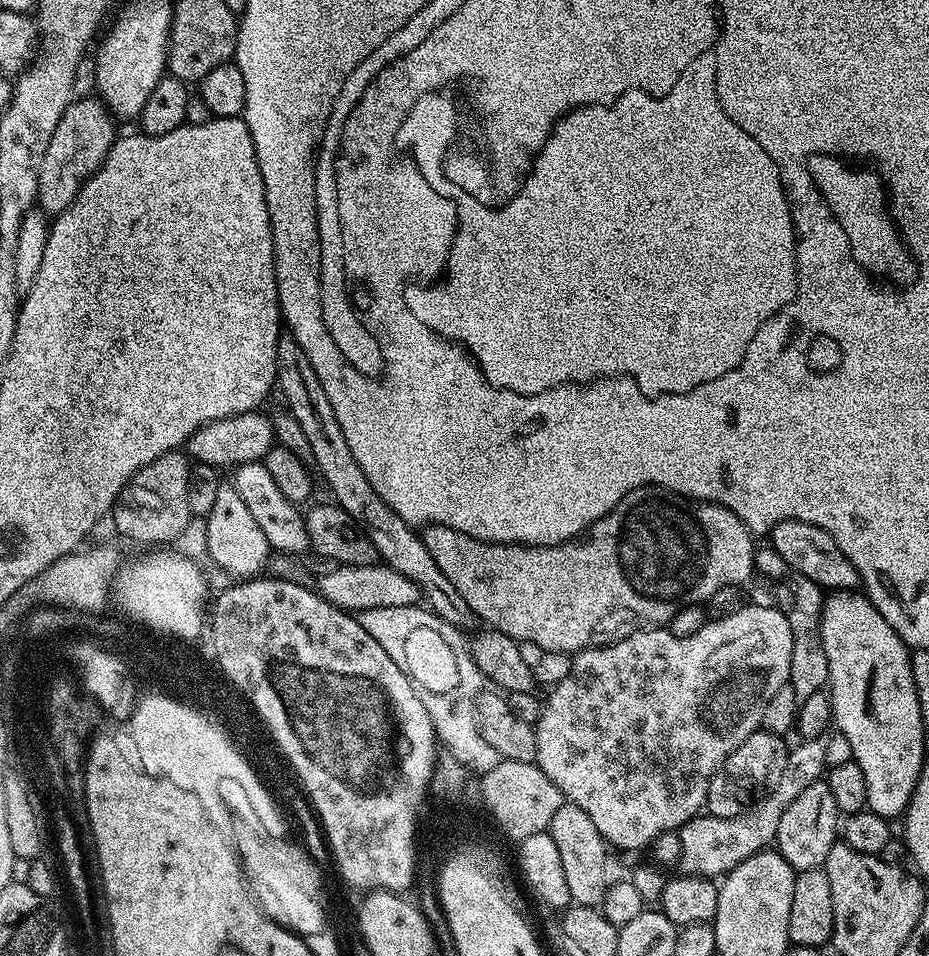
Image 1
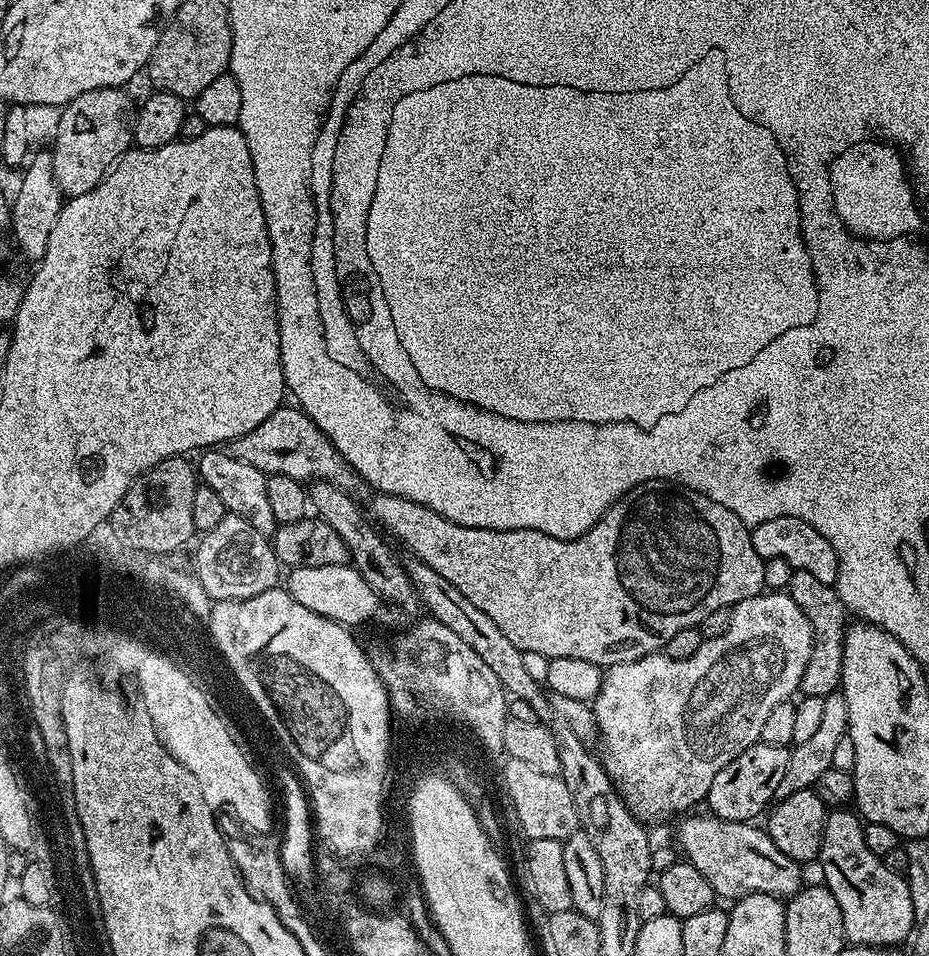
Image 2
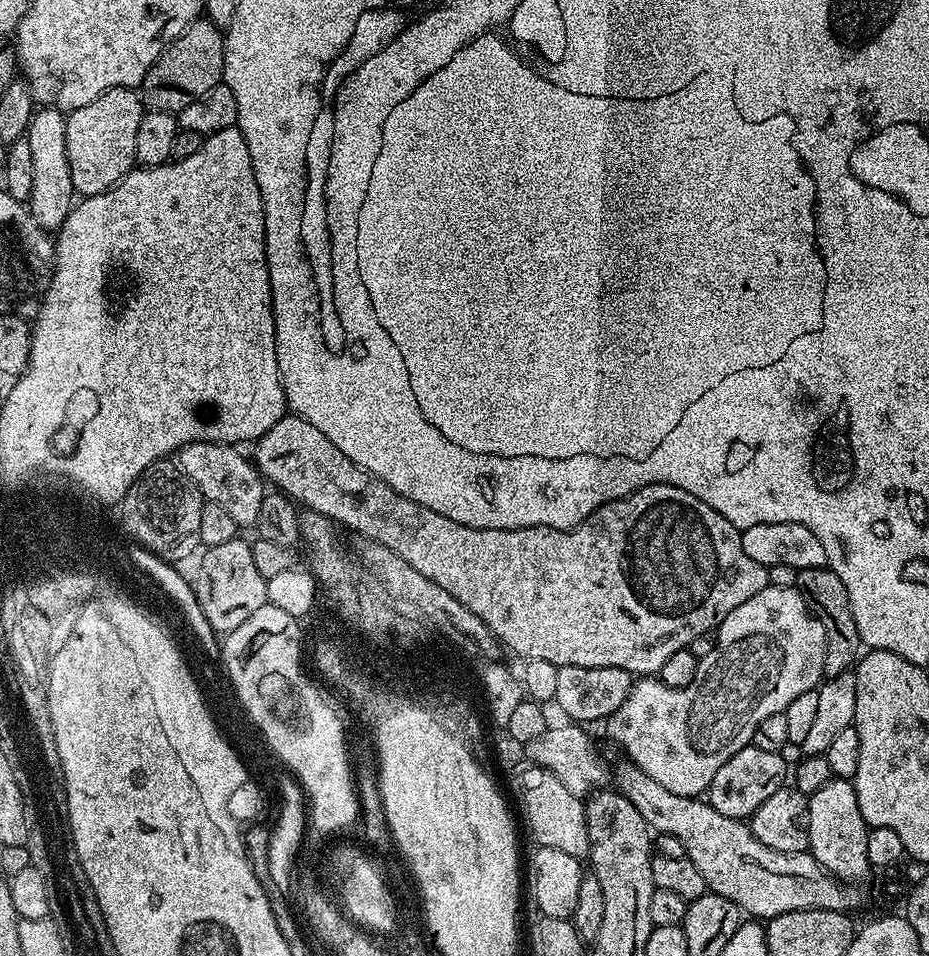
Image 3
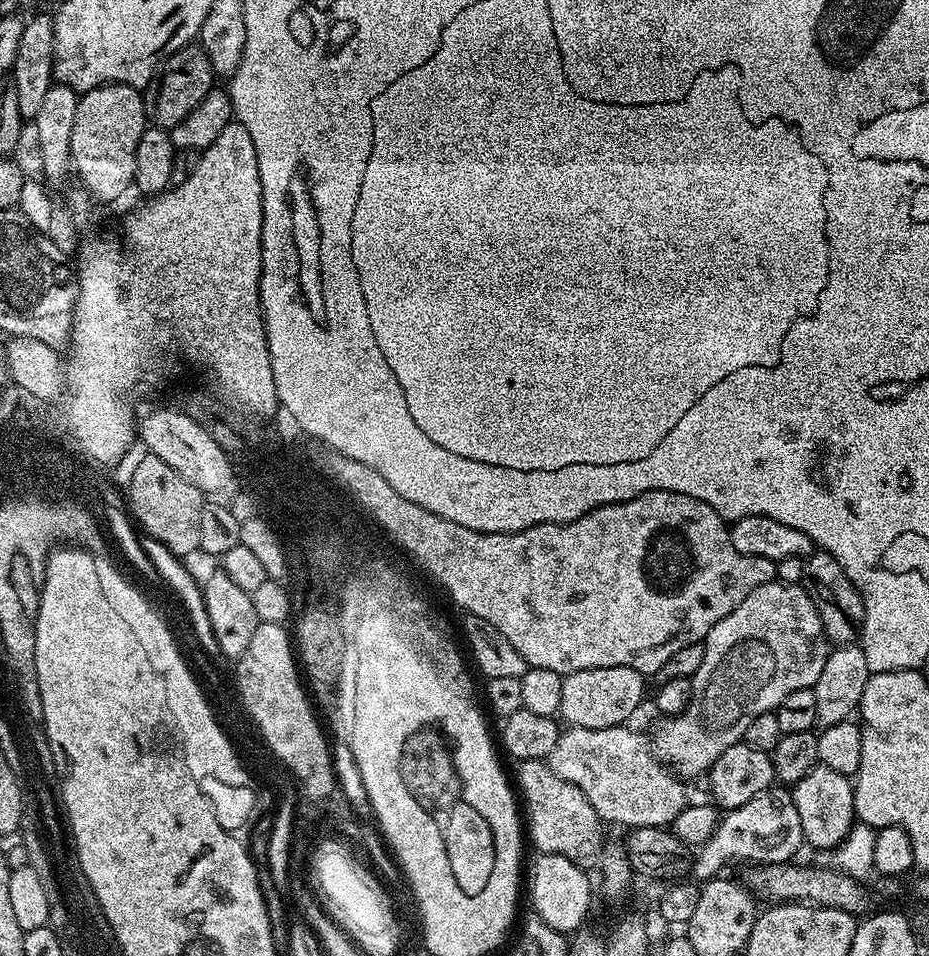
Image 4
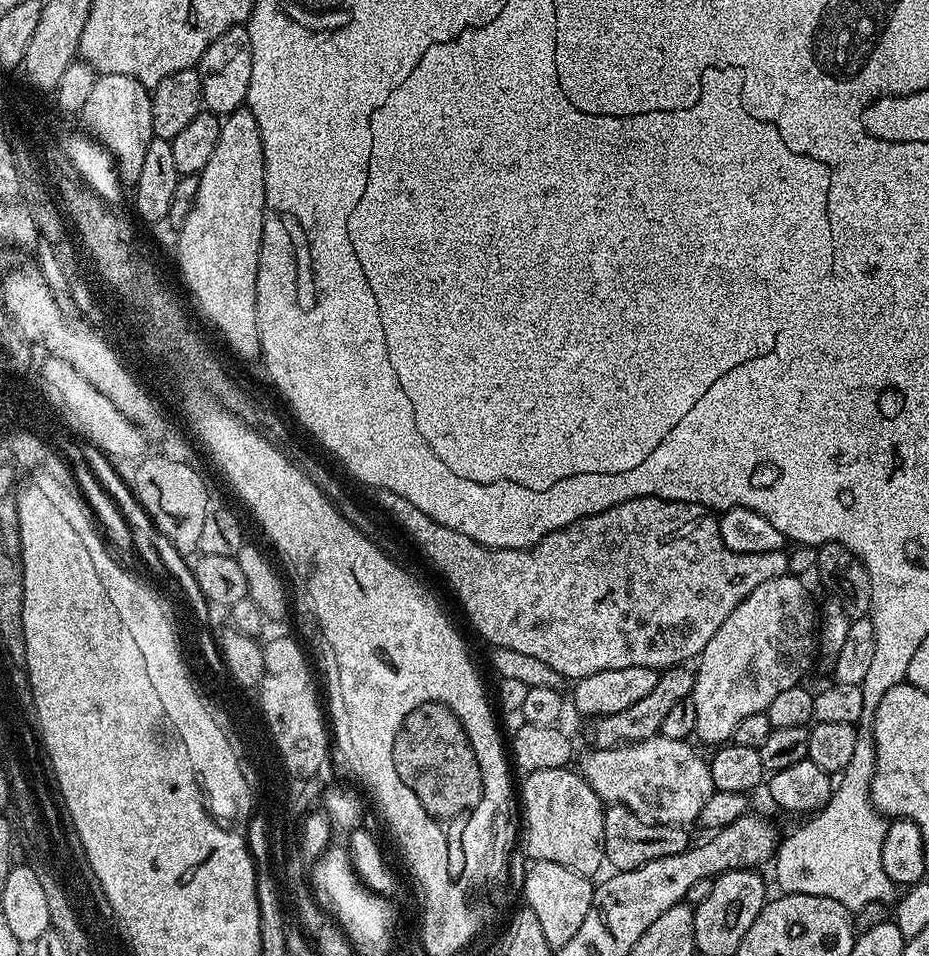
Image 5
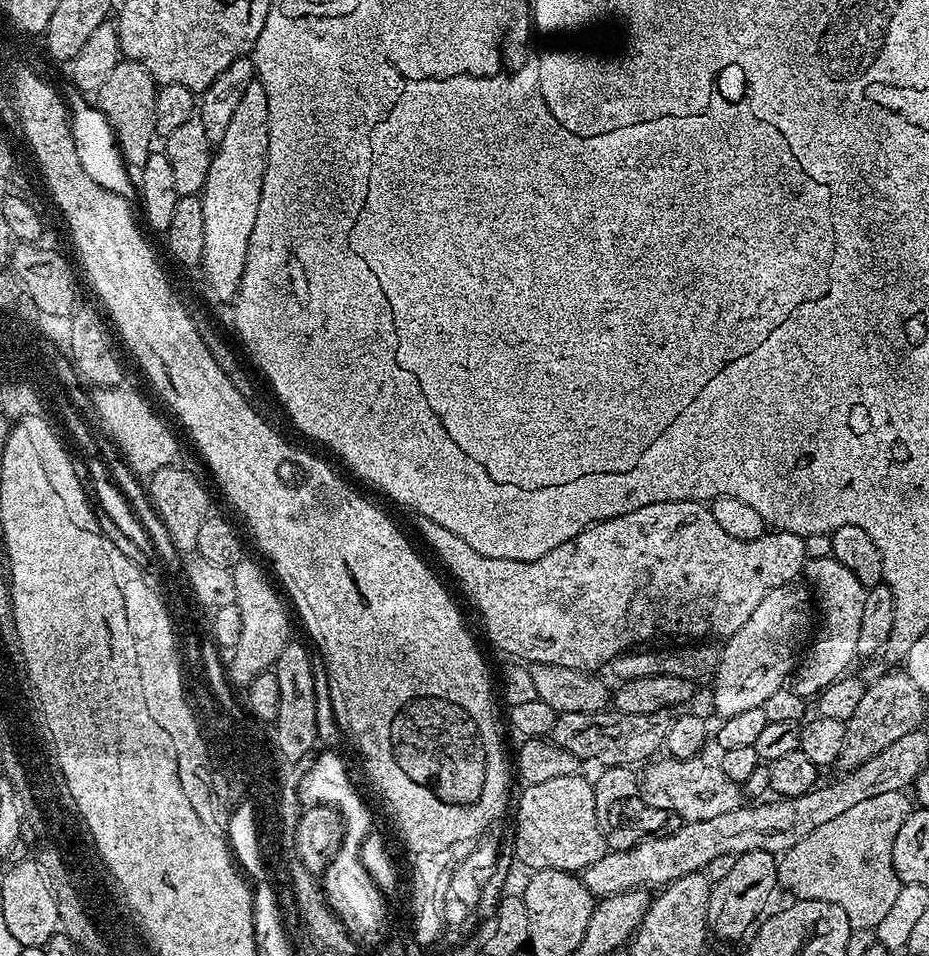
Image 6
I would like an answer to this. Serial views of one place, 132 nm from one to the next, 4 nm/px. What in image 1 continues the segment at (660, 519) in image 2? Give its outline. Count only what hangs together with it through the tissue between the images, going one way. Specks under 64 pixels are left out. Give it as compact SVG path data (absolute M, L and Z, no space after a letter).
M655 486L636 488L633 492L628 492L626 498L622 498L622 502L618 502L618 506L614 506L614 510L610 514L606 514L598 522L592 524L592 527L588 529L586 535L579 542L555 544L549 548L535 548L529 544L491 544L485 540L470 538L470 534L450 530L450 526L442 526L441 524L425 527L422 532L422 539L426 550L430 550L430 558L434 558L438 570L442 570L442 574L446 574L446 578L454 586L454 590L463 598L466 606L470 606L473 617L477 621L485 620L488 623L485 625L489 629L506 634L514 641L535 642L538 646L542 646L544 652L575 654L580 649L589 647L597 638L611 637L613 635L611 632L623 622L624 612L637 616L641 620L639 623L644 626L667 625L680 612L681 608L685 607L684 596L701 596L704 602L711 601L714 590L722 590L722 586L730 586L731 584L744 586L748 579L753 579L756 567L754 537L746 525L730 509L723 508L721 504L705 504L690 500Z

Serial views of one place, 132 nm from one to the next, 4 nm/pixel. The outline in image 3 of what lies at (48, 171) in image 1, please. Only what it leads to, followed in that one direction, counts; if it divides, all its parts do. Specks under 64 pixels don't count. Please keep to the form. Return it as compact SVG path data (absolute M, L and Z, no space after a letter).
M111 88L94 102L78 106L66 116L66 158L70 158L70 178L81 197L102 194L113 188L127 173L137 167L134 145L138 122L146 109L139 91L131 88Z

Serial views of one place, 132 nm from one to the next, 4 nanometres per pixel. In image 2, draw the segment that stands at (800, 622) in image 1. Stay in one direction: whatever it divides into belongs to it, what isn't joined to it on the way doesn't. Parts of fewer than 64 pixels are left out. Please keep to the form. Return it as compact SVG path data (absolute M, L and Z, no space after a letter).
M793 571L786 591L790 598L794 598L794 602L798 602L802 614L806 614L812 627L810 662L806 662L806 670L802 670L799 691L805 696L826 697L839 689L842 678L842 646L846 631L846 619L844 620L846 609L835 587L826 582L818 582L814 574Z

